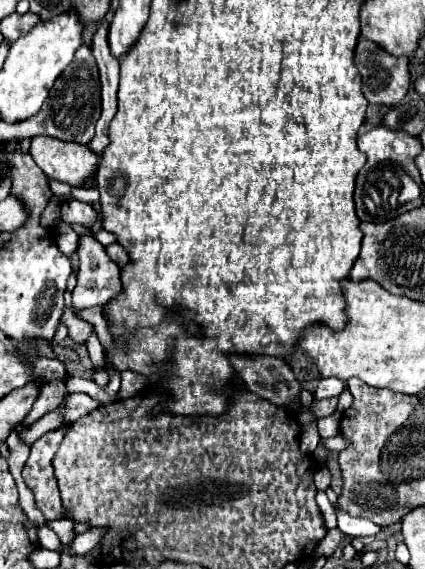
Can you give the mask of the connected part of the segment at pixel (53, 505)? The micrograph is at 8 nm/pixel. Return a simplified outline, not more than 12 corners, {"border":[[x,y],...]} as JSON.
{"border":[[72,423],[34,441],[22,469],[36,507],[48,521],[64,519],[56,455]]}

